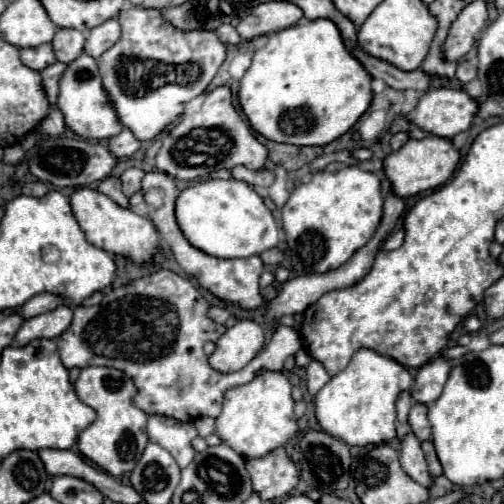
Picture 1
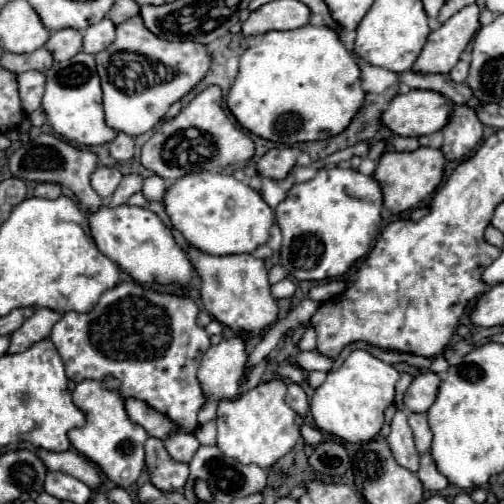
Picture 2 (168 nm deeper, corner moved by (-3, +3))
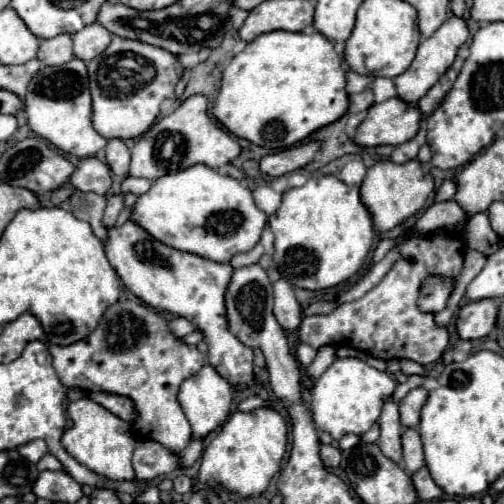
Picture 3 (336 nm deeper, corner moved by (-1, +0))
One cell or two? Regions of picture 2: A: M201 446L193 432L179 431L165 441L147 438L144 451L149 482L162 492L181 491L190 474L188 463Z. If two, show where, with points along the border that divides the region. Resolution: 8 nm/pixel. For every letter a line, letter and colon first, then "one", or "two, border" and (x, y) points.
A: two, border (164, 441), (163, 445), (166, 451), (174, 459), (187, 463)

